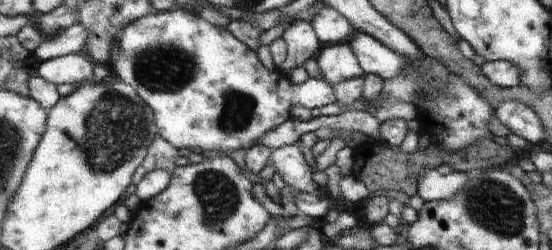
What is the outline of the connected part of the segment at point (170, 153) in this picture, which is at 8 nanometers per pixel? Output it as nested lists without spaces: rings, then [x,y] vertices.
[[[160,136],[154,137],[147,147],[147,157],[144,158],[143,165],[135,171],[134,184],[138,185],[148,172],[152,172],[156,168],[162,168],[162,170],[172,173],[172,170],[176,167],[174,160],[178,156],[178,149],[172,146],[172,144],[169,144]]]

